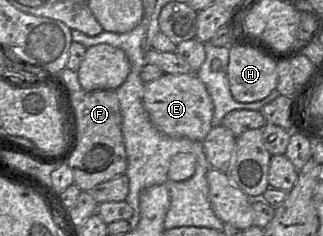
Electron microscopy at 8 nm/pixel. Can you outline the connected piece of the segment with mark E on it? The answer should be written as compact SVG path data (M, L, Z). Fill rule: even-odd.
M164 73L158 79L145 83L143 103L153 125L168 136L203 141L213 127L214 104L195 73Z

